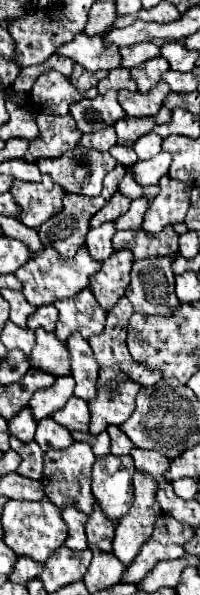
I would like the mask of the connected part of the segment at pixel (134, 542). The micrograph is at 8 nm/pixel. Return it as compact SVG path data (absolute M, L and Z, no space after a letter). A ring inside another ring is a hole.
M136 472L132 484L134 484L134 504L130 512L116 524L116 536L112 548L112 552L124 566L130 566L130 562L134 562L136 554L150 538L154 520L160 514L160 508L156 506L154 500L156 482L148 474Z

